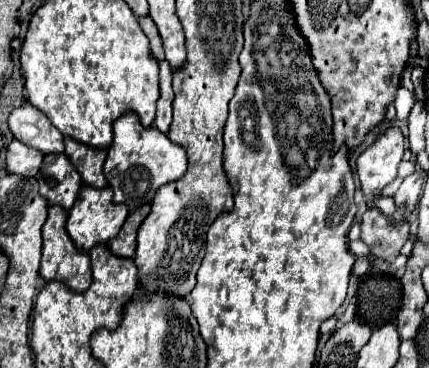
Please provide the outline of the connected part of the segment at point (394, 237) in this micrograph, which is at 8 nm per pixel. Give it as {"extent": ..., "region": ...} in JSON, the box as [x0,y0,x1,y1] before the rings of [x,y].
{"extent":[360,209,408,263],"region":[[[368,209],[362,217],[362,233],[360,239],[370,247],[370,255],[392,263],[398,255],[402,245],[408,239],[408,223],[398,223],[394,229],[390,227],[390,219],[382,215],[378,209]]]}

